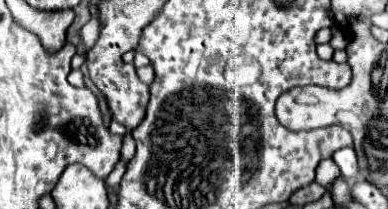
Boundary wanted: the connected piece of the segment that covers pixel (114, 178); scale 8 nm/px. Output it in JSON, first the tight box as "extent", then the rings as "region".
{"extent":[105,159,126,193],"region":[[[119,159],[119,161],[118,161],[118,163],[116,163],[112,173],[108,176],[108,179],[106,179],[106,181],[105,181],[108,193],[112,189],[115,189],[115,190],[118,189],[125,171],[126,171],[126,165],[121,159]]]}

